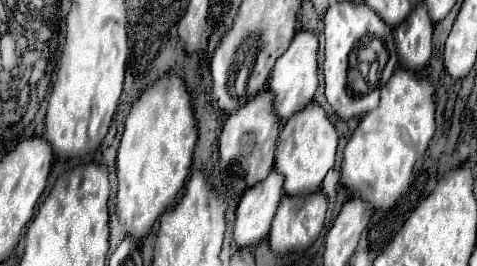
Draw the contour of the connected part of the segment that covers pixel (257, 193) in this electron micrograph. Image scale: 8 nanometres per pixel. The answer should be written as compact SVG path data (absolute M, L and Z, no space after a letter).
M272 171L264 181L244 191L236 209L236 247L242 249L258 245L268 235L278 203L282 199L282 183L284 179L280 179L280 173Z

